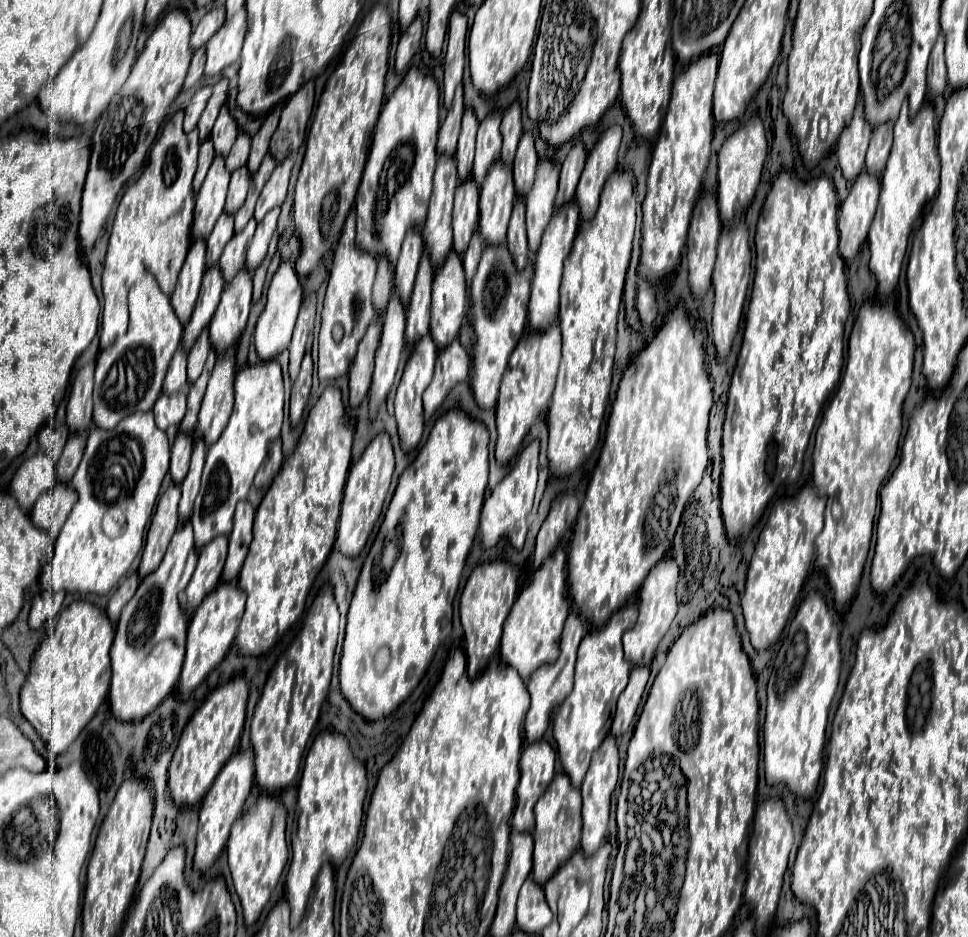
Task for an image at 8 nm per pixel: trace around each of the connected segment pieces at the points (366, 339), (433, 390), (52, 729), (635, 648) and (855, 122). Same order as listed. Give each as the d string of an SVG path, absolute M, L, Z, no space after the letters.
M374 319L358 345L358 353L350 369L350 405L352 407L358 407L362 399L368 395L370 379L374 371L374 355L380 343L380 333L382 333L382 319Z
M452 341L450 347L438 353L436 373L430 387L424 391L424 415L432 417L434 411L442 405L444 397L450 393L454 385L468 379L470 373L470 357L468 351L460 345L460 341Z
M76 601L60 613L56 631L40 643L28 679L22 685L20 709L54 755L64 753L76 741L98 707L106 701L112 677L112 641L114 627L106 613L92 603Z
M672 557L662 559L646 577L640 589L640 617L636 625L624 633L624 653L632 665L650 665L652 657L656 653L656 647L664 633L668 631L676 609L678 609L678 599L676 599L676 581L678 581L678 565L674 563Z
M862 99L858 101L858 107L854 111L854 119L848 125L848 129L842 131L838 145L836 145L836 155L838 163L842 167L844 179L854 181L862 169L864 169L864 157L868 151L872 127L864 119L864 109L862 109Z

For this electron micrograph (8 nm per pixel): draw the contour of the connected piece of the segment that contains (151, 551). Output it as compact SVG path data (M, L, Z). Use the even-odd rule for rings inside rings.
M170 485L156 505L156 511L154 511L154 517L152 517L152 523L150 523L150 529L146 535L140 569L138 569L140 579L148 577L148 573L152 573L160 565L160 561L168 549L168 543L170 543L174 531L178 529L178 513L176 513L178 501L180 501L180 487Z

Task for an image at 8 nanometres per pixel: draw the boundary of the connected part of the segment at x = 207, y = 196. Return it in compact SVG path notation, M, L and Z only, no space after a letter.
M216 155L214 163L196 195L196 207L194 207L194 219L190 227L190 239L206 239L214 223L224 211L224 199L230 183L230 173L224 167L224 157Z

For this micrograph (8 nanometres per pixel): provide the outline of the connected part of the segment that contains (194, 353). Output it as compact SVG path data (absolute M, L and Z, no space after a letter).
M208 329L202 331L202 335L198 337L196 345L192 347L192 351L188 353L188 385L192 385L192 381L196 381L202 373L206 355L210 349L210 339L208 339Z

